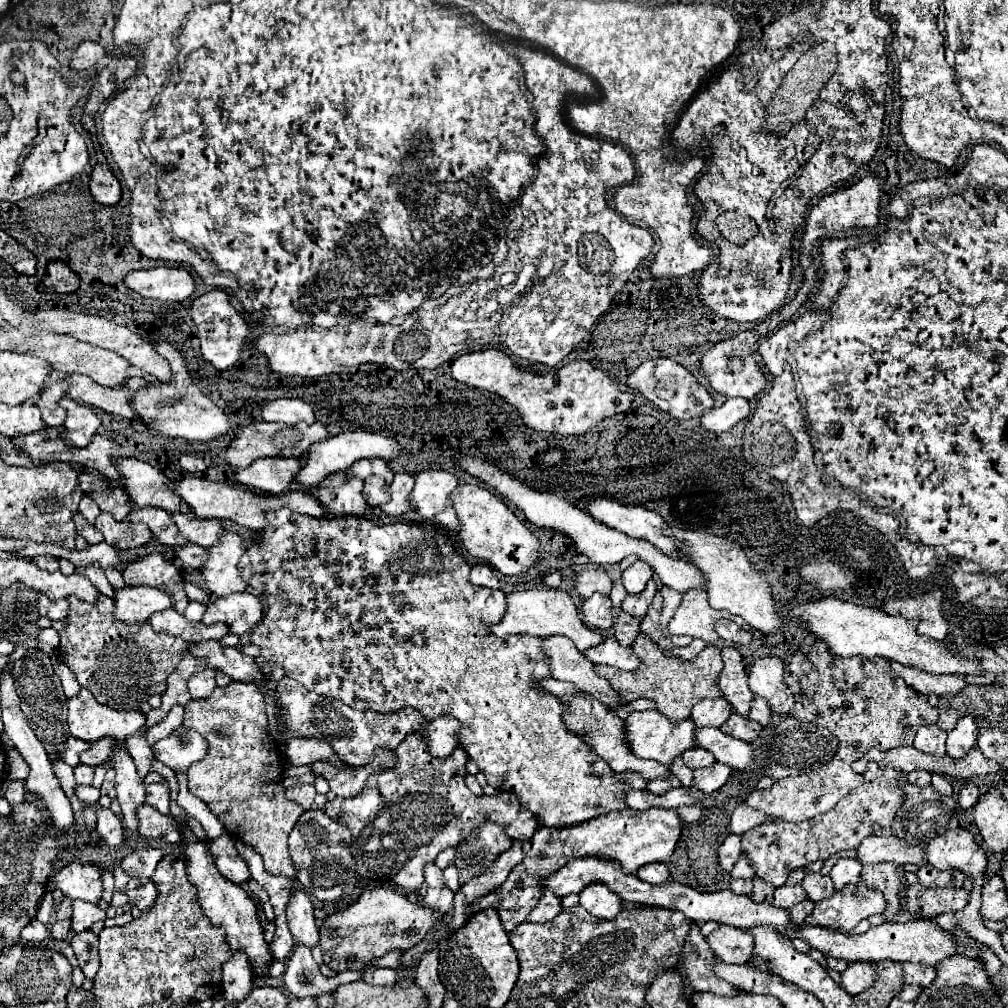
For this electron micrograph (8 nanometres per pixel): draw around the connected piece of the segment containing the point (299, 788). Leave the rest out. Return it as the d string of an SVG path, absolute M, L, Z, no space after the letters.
M295 784L295 786L289 786L285 790L285 796L293 802L299 802L305 810L309 810L313 806L315 788L313 788L313 784Z

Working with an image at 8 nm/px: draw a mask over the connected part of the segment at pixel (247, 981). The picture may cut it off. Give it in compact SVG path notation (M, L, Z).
M231 952L231 958L223 964L221 990L229 1002L241 1002L253 988L253 972L245 952Z

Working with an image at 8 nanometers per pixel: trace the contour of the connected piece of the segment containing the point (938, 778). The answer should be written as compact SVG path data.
M931 774L931 786L933 786L937 792L953 794L953 788L951 788L951 784L947 782L947 778L945 778L943 774Z

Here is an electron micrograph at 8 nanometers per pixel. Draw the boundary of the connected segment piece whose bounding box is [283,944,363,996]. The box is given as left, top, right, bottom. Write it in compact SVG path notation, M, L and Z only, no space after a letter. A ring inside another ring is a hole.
M295 944L283 974L283 984L293 996L317 996L323 992L333 992L341 984L359 980L361 976L363 970L349 970L337 974L335 978L325 978L319 972L319 964L311 956L311 950L305 944Z

